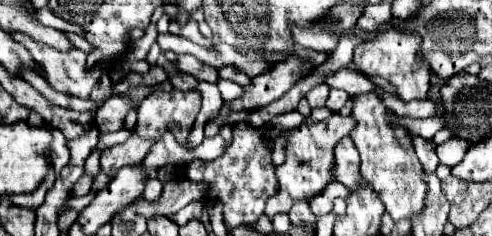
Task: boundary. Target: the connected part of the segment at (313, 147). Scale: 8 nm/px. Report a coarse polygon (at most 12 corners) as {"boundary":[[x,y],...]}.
{"boundary":[[352,116],[306,118],[286,136],[280,192],[266,214],[288,212],[332,180],[336,142]]}

